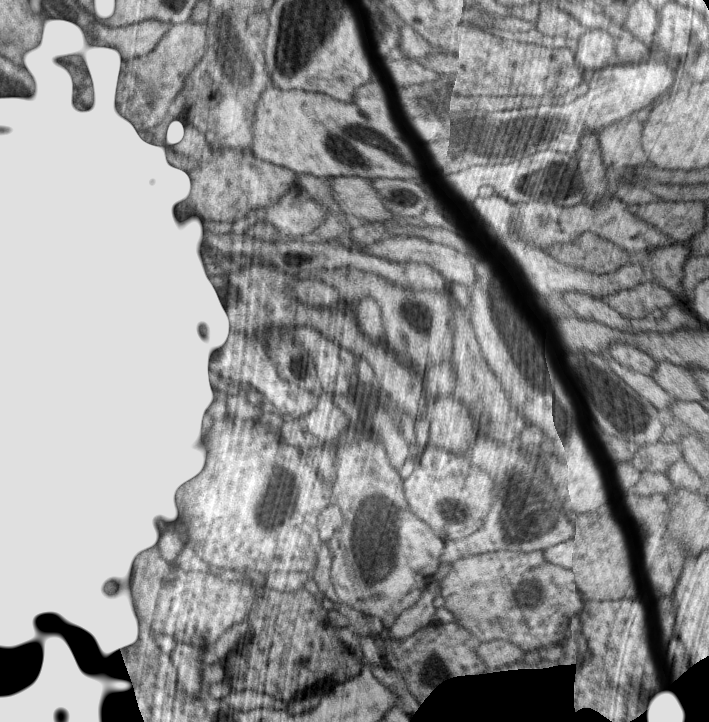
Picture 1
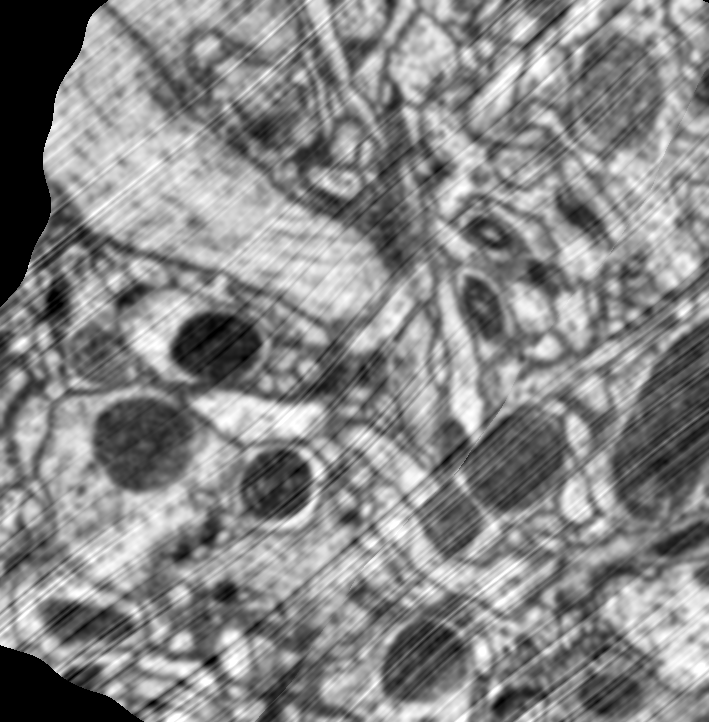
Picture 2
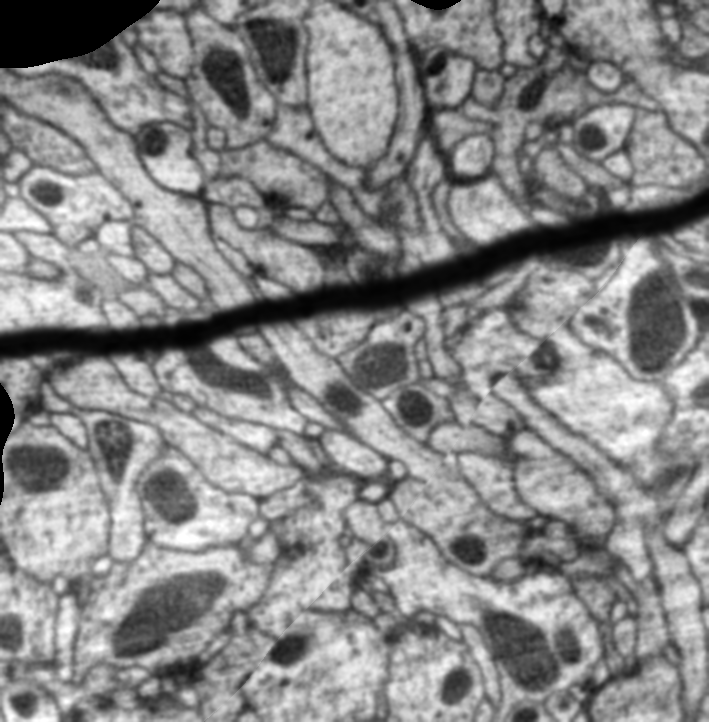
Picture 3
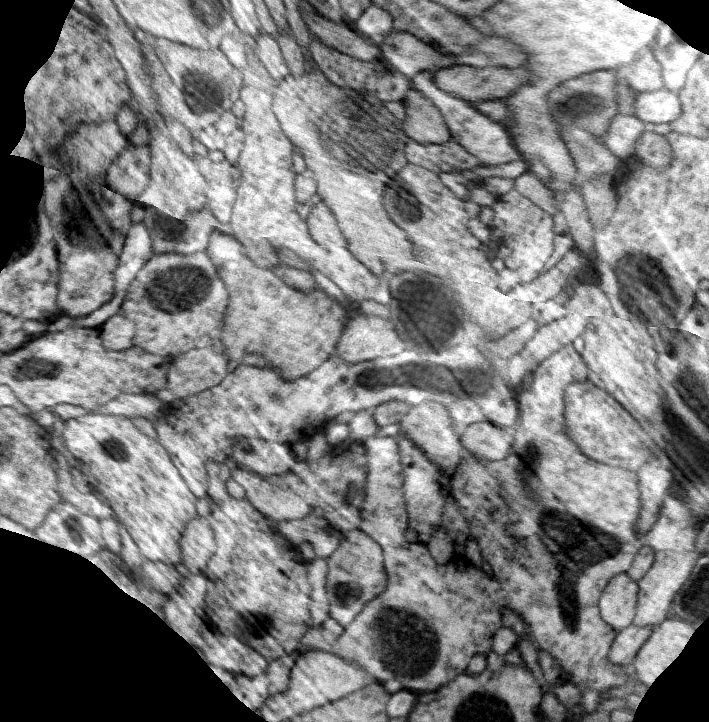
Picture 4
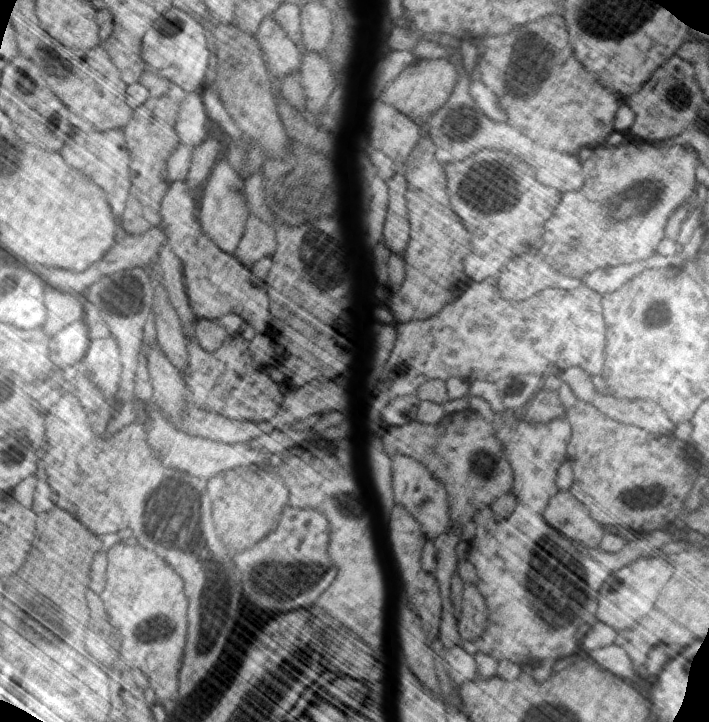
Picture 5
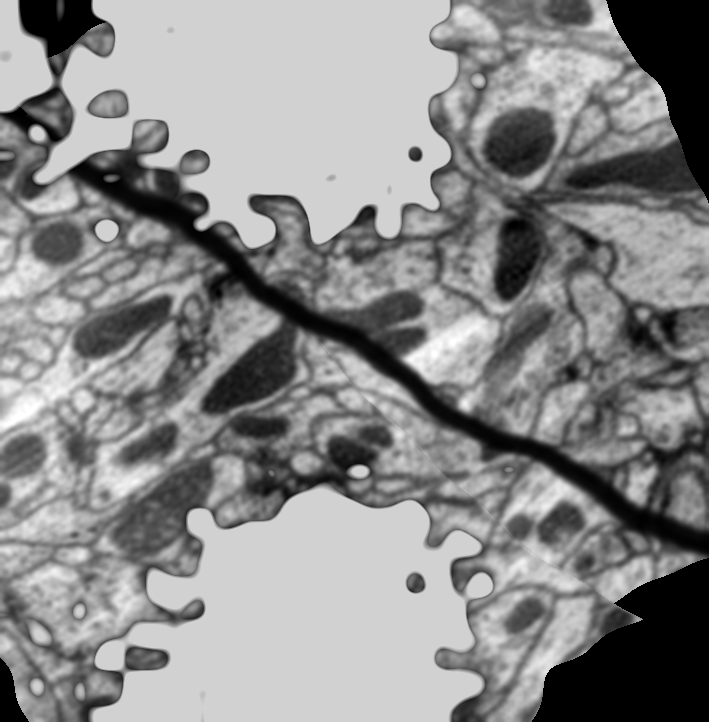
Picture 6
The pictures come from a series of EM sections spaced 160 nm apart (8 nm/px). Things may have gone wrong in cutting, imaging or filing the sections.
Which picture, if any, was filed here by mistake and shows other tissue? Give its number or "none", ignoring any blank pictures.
2

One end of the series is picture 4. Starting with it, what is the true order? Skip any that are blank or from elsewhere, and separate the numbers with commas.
4, 5, 3, 1, 6

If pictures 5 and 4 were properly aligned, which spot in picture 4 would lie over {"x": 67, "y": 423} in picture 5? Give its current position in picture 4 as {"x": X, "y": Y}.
{"x": 703, "y": 165}

